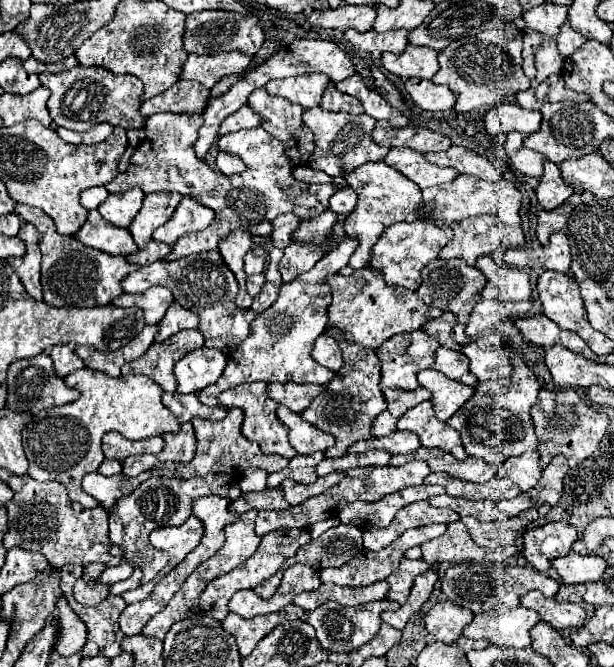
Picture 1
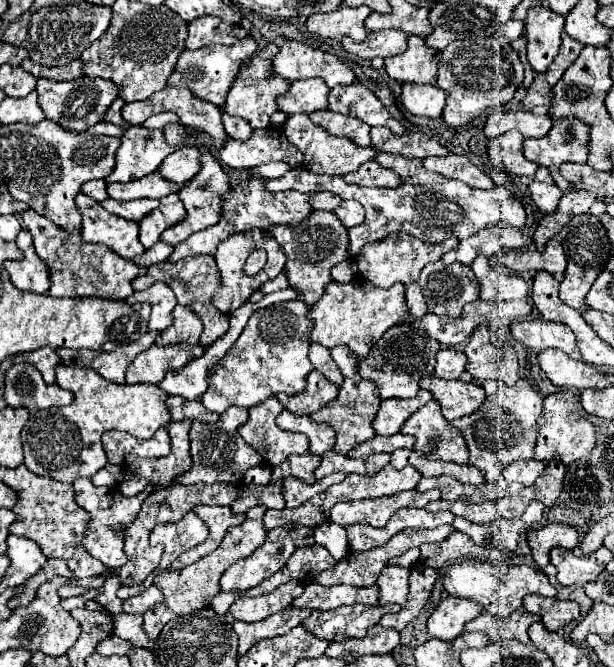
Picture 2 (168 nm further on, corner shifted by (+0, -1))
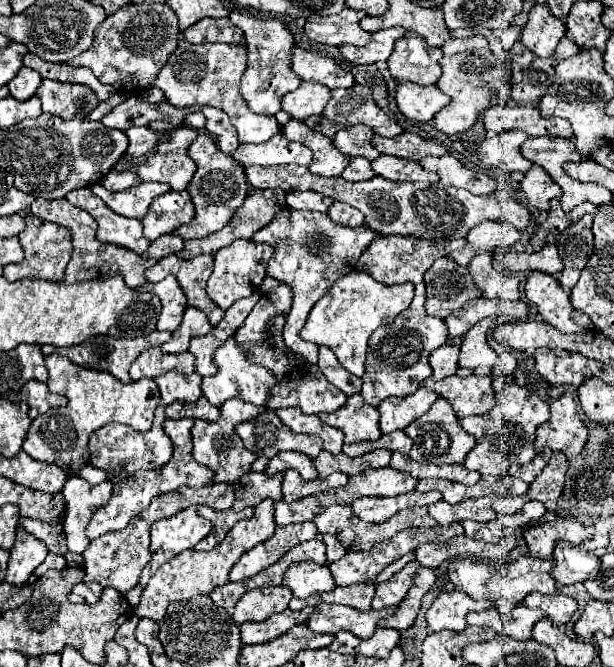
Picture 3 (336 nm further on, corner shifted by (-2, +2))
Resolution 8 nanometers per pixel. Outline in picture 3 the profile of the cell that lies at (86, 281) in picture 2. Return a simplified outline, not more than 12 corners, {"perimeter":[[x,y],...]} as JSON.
{"perimeter":[[36,198],[32,214],[72,230],[64,282],[122,274],[140,288],[146,260],[96,240],[96,220],[66,198]]}

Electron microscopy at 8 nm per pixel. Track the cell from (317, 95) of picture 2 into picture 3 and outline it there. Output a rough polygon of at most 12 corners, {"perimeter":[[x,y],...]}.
{"perimeter":[[302,82],[282,98],[282,110],[296,120],[322,114],[330,90]]}

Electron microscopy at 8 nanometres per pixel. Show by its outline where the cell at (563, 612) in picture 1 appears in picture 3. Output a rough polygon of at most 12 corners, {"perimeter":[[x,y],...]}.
{"perimeter":[[532,592],[524,606],[542,608],[556,624],[568,624],[578,604],[570,596]]}

